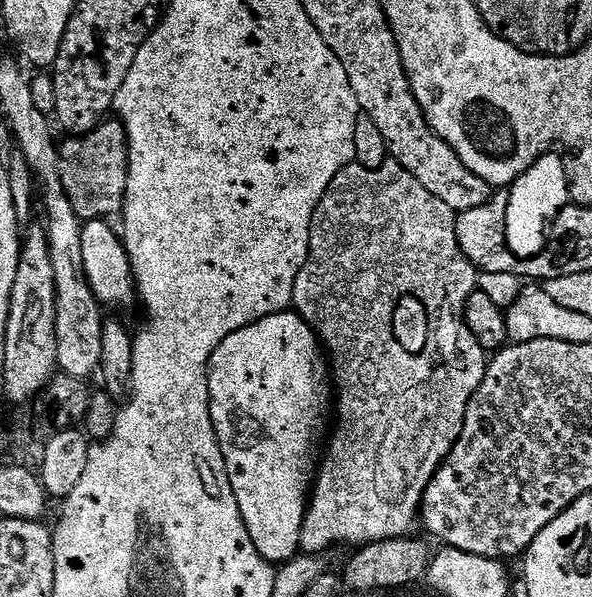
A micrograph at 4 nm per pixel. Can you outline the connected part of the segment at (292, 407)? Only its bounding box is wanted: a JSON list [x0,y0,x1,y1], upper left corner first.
[209,312,335,564]

